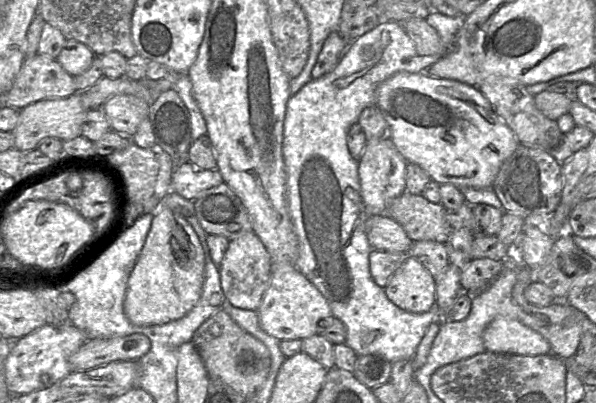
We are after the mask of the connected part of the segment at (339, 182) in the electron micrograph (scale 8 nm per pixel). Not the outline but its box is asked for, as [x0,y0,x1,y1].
[282,21,443,363]

